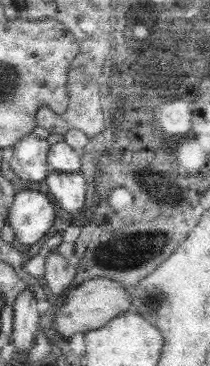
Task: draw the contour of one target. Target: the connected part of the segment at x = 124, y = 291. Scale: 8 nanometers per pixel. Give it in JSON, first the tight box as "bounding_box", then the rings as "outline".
{"bounding_box":[54,278,132,339],"outline":[[[95,278],[72,289],[65,304],[56,312],[54,326],[61,336],[71,339],[79,332],[88,333],[107,326],[115,317],[128,313],[132,308],[132,294],[129,288],[113,278]]]}

